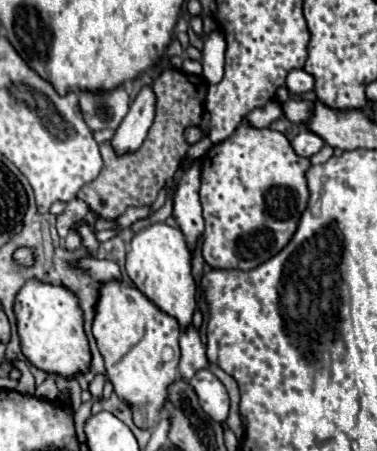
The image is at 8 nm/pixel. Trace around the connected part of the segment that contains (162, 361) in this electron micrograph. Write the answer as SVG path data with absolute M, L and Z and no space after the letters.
M106 282L100 288L92 332L104 356L106 374L114 384L114 392L120 400L128 402L134 424L150 430L166 404L168 386L178 376L180 324L176 318L160 312L140 290L122 282Z

